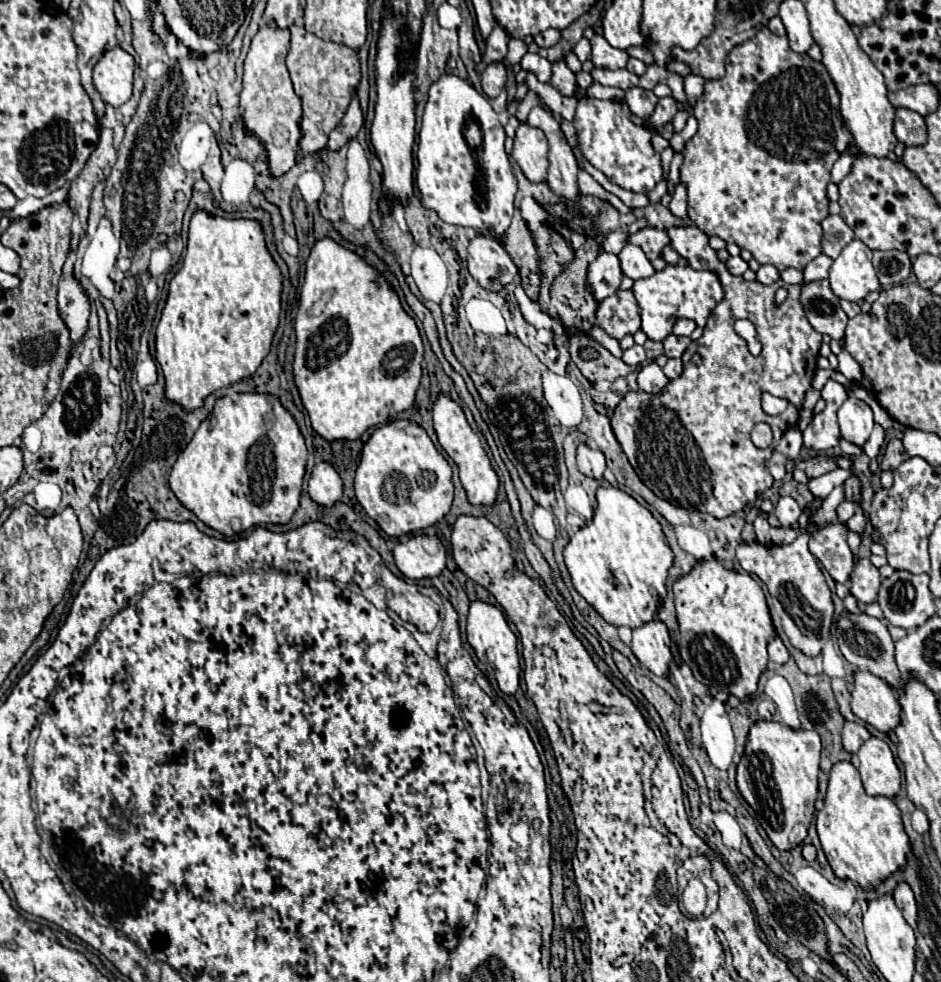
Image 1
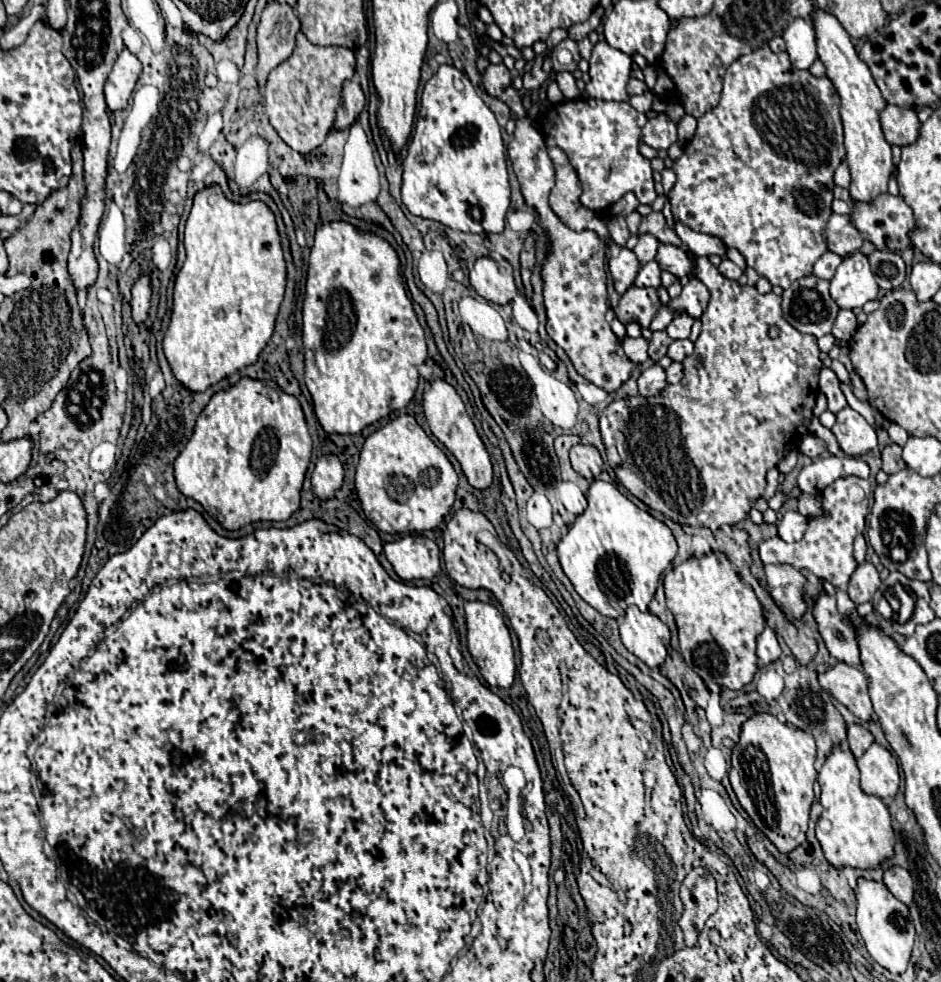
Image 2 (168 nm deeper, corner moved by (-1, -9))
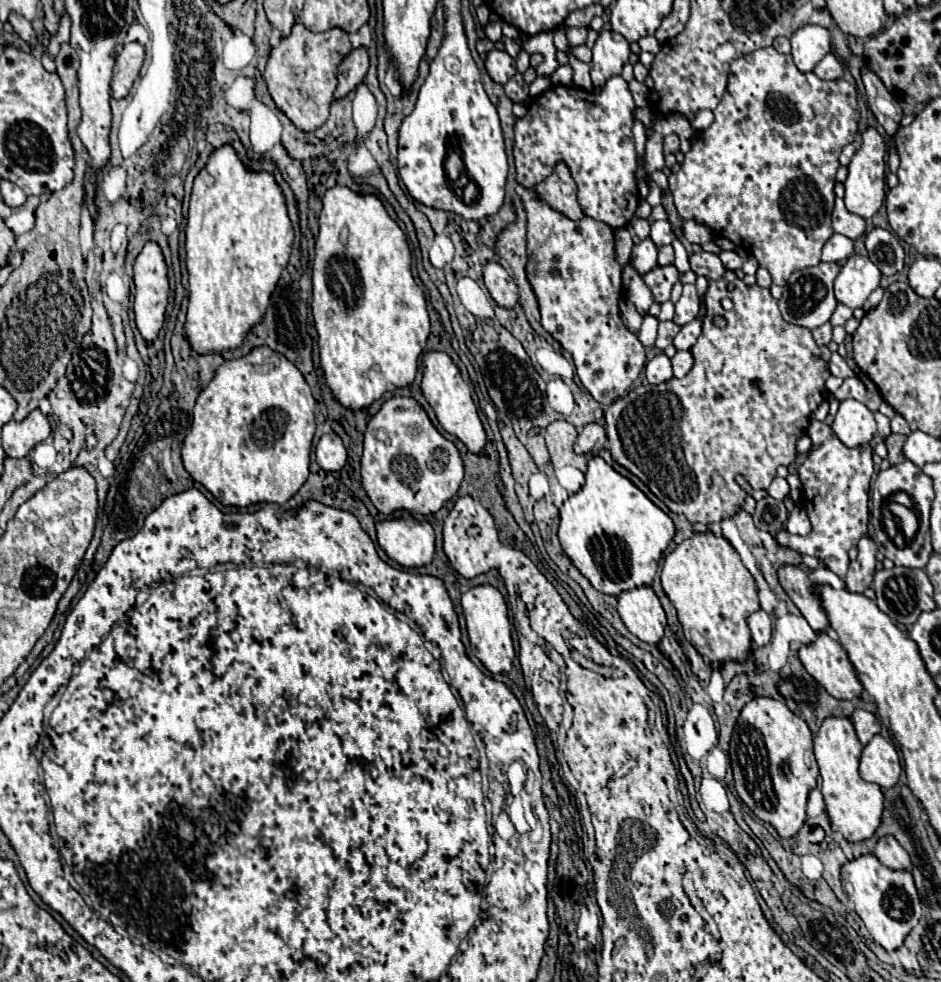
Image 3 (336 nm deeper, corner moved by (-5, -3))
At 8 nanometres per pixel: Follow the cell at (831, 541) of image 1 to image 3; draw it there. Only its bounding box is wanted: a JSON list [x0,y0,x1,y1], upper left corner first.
[775,420,873,576]

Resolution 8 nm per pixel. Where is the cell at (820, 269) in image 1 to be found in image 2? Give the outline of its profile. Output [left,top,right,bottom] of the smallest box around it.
[813,252,841,280]

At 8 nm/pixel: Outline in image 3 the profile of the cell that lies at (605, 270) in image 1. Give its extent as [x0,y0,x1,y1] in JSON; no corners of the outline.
[631,238,657,274]

